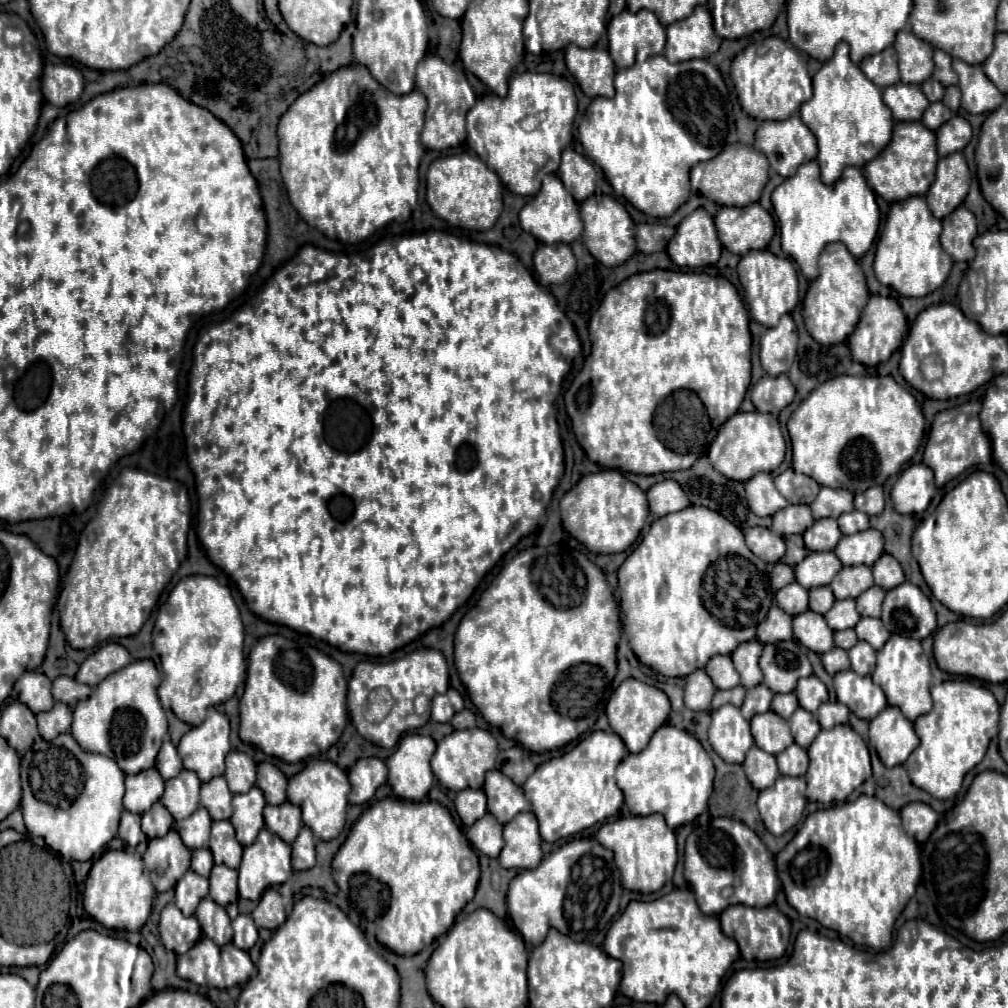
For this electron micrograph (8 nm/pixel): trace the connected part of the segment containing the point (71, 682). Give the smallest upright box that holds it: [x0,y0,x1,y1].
[53,676,93,706]

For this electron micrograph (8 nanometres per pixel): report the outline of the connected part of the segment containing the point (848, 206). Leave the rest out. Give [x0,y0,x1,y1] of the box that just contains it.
[771,162,879,280]

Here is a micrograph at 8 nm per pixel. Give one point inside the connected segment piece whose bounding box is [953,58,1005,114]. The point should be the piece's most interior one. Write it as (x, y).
(979, 95)

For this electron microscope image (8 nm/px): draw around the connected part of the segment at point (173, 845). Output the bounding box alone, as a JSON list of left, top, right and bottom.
[143,828,191,892]

